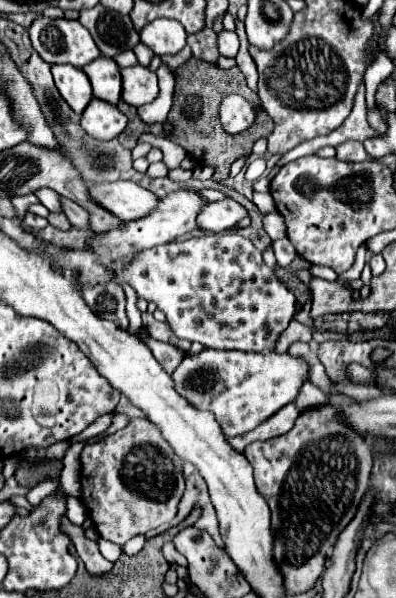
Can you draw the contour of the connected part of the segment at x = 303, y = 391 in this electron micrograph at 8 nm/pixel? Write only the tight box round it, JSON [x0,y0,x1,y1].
[295,380,328,412]

